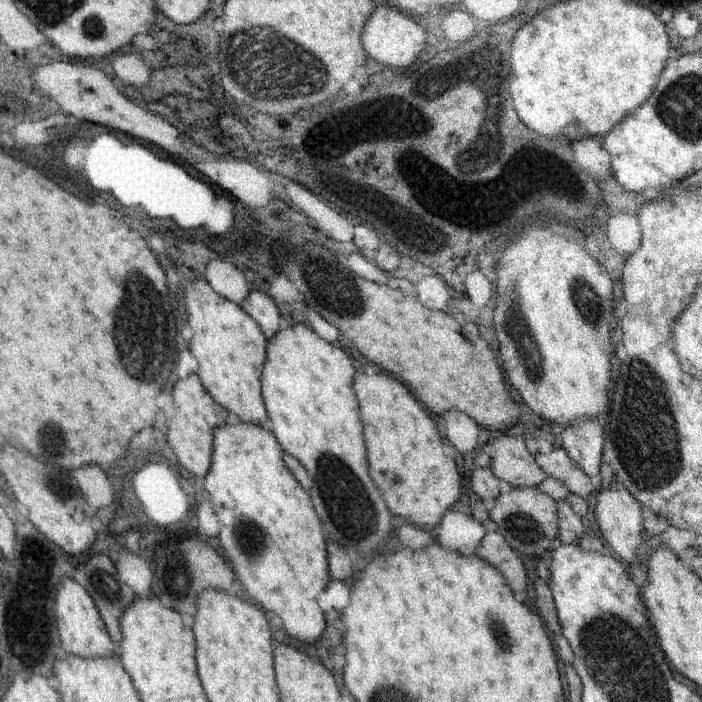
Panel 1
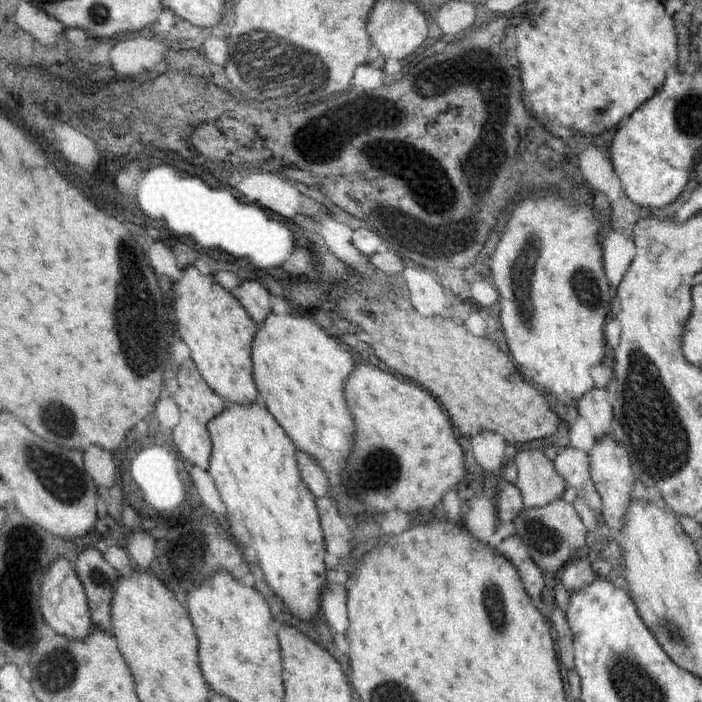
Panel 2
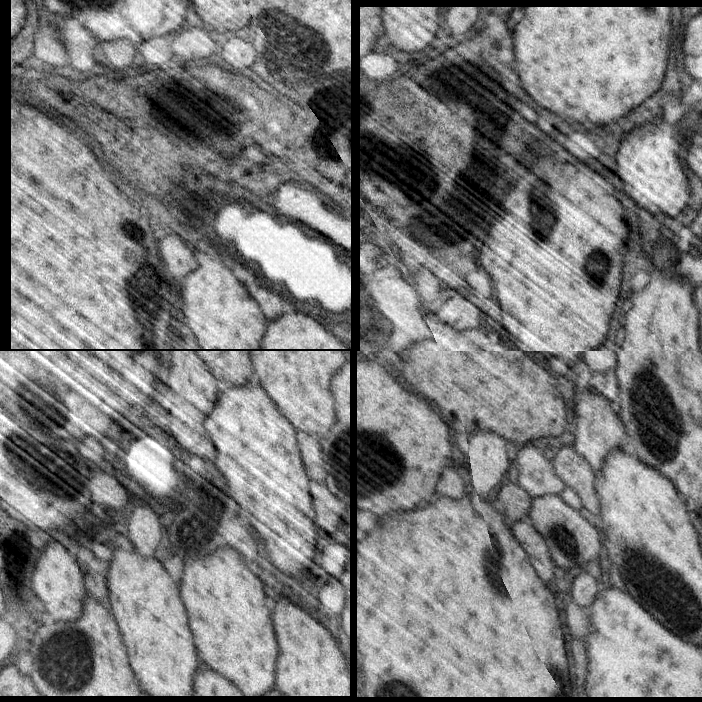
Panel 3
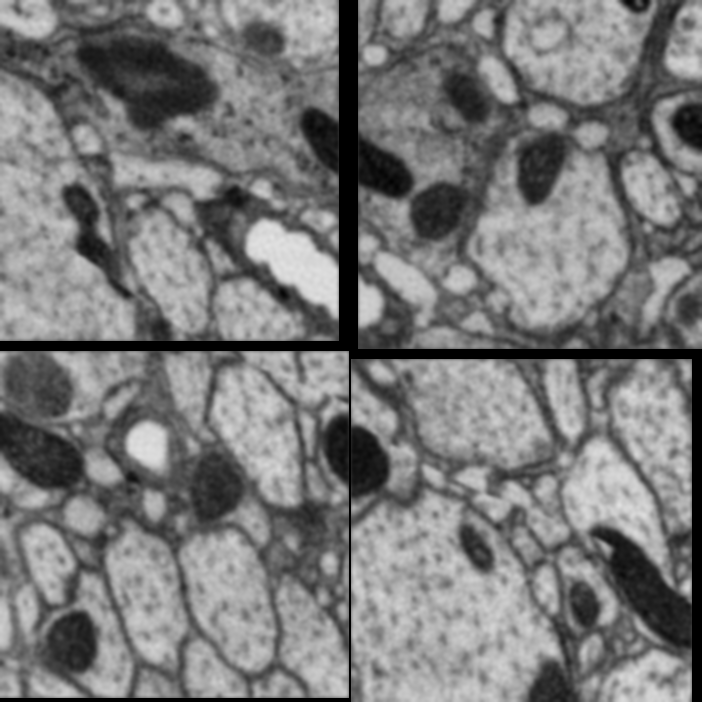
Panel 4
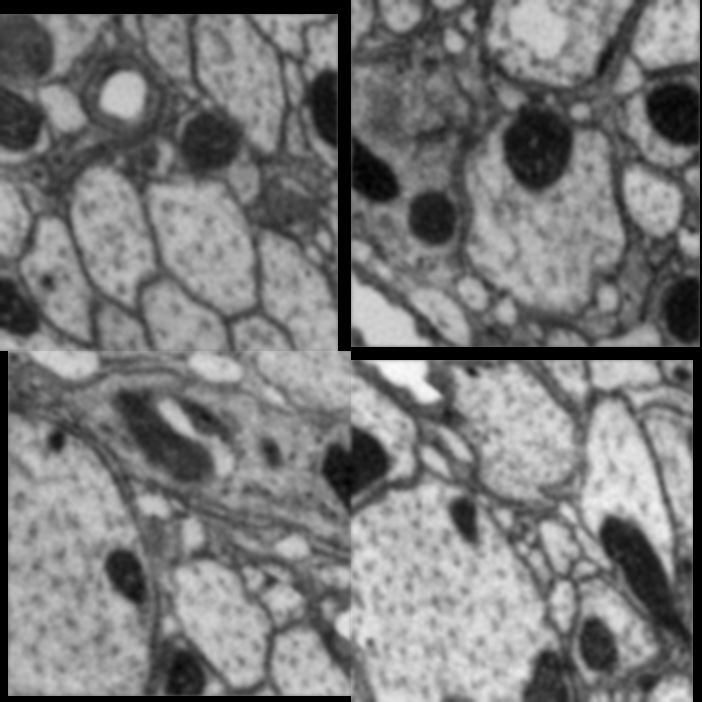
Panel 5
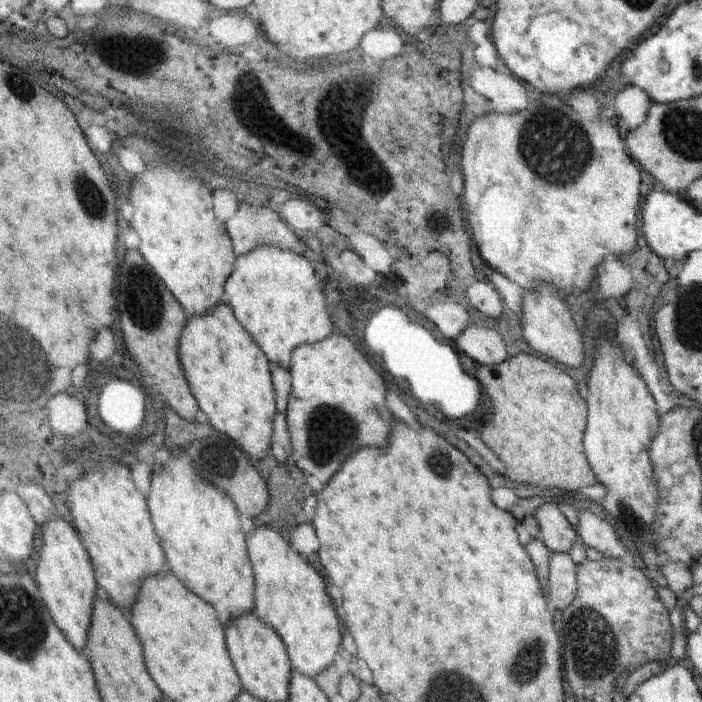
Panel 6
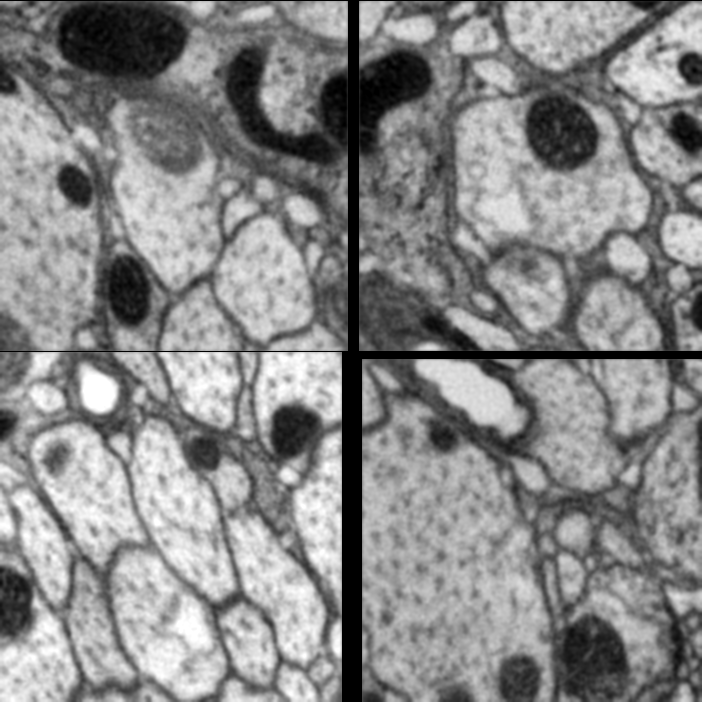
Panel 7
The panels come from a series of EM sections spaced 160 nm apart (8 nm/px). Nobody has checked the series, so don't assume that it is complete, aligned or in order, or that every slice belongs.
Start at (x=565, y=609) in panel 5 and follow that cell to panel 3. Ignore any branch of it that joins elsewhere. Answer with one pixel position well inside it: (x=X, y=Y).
(x=534, y=544)

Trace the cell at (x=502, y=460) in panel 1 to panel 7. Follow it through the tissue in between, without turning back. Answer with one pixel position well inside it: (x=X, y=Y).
(x=576, y=532)

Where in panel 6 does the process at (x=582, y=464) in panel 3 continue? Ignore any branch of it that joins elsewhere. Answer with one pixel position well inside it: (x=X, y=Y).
(x=595, y=531)

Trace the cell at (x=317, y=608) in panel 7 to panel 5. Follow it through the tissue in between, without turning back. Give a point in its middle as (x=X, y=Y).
(x=296, y=294)

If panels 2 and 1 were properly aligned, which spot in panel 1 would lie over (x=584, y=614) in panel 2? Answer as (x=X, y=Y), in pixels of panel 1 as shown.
(x=584, y=611)

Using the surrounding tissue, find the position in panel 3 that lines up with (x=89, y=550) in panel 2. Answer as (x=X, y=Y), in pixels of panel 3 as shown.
(x=93, y=554)

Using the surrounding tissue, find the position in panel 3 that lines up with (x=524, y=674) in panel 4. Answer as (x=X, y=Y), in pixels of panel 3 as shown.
(x=532, y=665)

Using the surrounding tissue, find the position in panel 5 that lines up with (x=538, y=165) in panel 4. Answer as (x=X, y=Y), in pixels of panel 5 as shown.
(x=531, y=165)

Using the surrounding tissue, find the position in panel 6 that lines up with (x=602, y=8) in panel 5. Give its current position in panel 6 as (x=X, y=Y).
(x=622, y=30)

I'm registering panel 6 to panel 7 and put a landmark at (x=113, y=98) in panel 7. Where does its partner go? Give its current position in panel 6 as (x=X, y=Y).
(x=116, y=95)

